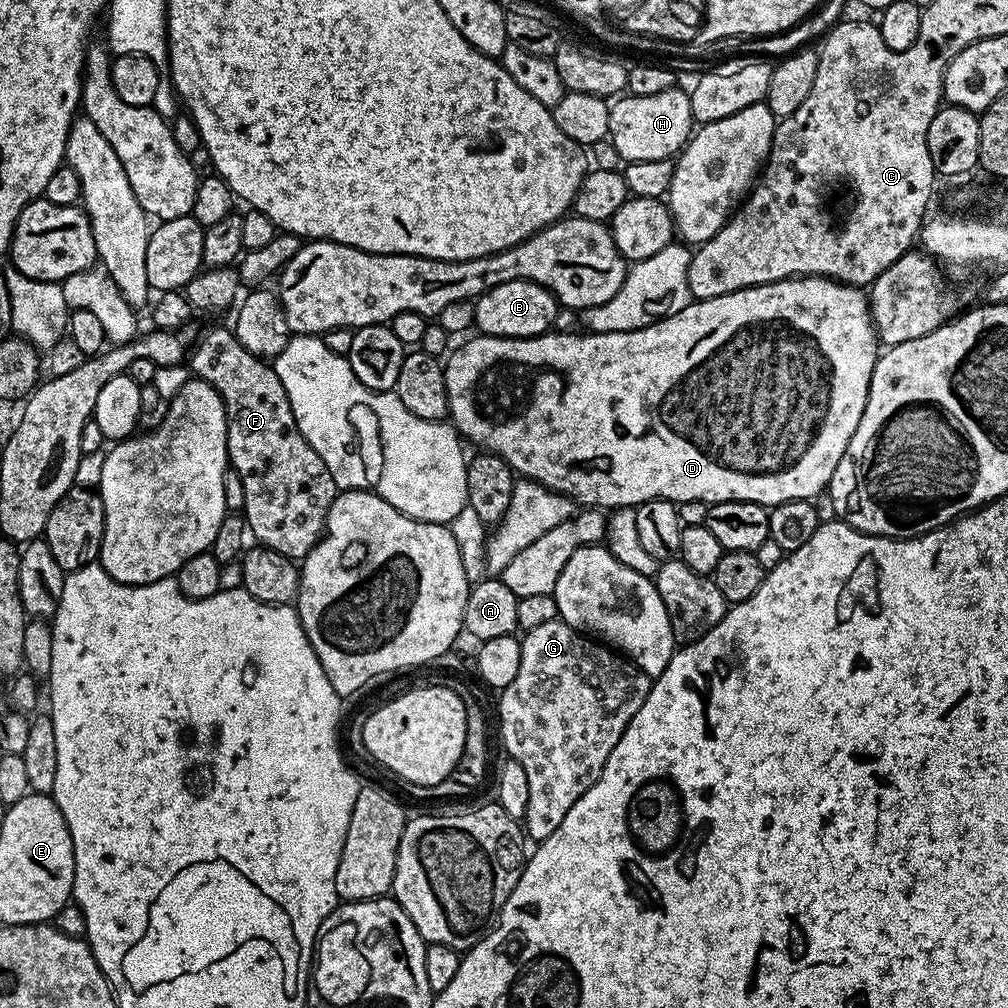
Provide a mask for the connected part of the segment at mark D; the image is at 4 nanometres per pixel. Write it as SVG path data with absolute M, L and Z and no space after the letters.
M794 276L790 280L775 280L769 284L759 284L753 288L743 288L730 294L722 294L718 298L709 300L696 300L688 304L678 314L667 316L661 320L655 320L650 326L630 330L629 332L590 332L581 331L581 336L576 332L556 332L549 330L542 336L486 336L476 334L473 340L468 340L456 353L453 351L447 357L443 365L444 370L444 393L448 395L448 416L451 423L461 437L469 444L477 444L477 449L485 453L501 456L507 464L512 467L513 473L524 478L537 480L542 486L550 490L560 492L564 496L569 496L573 502L580 506L599 506L604 510L615 510L619 508L629 508L639 506L648 500L670 500L677 505L685 504L691 500L700 500L704 504L721 504L727 500L745 500L755 504L765 506L775 506L782 502L791 500L812 500L827 489L828 483L832 481L834 470L846 454L846 446L850 438L854 438L854 430L858 430L858 422L862 422L862 410L866 410L868 401L868 387L872 381L872 371L876 365L878 355L878 339L876 329L873 327L872 316L869 312L869 297L865 295L859 287L842 284L839 280L830 280L826 276Z

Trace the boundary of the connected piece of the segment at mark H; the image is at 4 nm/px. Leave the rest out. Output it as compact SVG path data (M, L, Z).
M677 86L670 90L662 90L662 94L646 94L634 96L621 95L613 99L610 104L610 126L608 127L608 140L612 148L621 156L621 161L650 162L651 160L667 160L675 157L688 143L693 131L692 98L683 87Z

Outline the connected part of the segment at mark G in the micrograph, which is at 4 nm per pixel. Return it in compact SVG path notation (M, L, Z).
M559 618L523 633L520 645L522 663L518 665L518 675L499 693L500 740L507 755L526 770L526 782L530 785L523 831L529 841L543 842L562 826L562 818L566 818L570 806L598 782L602 766L606 766L606 758L610 758L610 750L618 746L618 738L622 738L630 718L634 718L642 702L646 702L653 677L647 676L621 653L576 632Z

